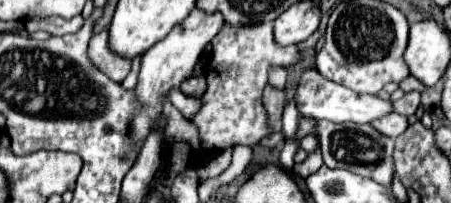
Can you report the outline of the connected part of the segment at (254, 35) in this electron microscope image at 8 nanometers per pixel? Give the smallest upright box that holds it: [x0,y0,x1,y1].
[192,23,302,159]

